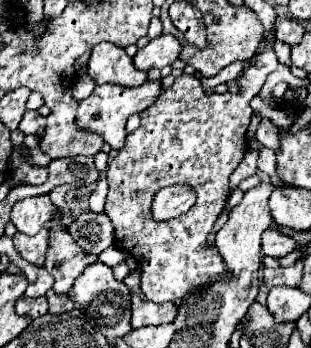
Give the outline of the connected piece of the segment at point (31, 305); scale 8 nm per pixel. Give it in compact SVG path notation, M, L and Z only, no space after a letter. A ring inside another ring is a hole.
M40 296L40 298L20 298L16 302L16 312L20 316L30 316L30 318L38 318L38 316L44 316L48 312L48 300L46 296Z

